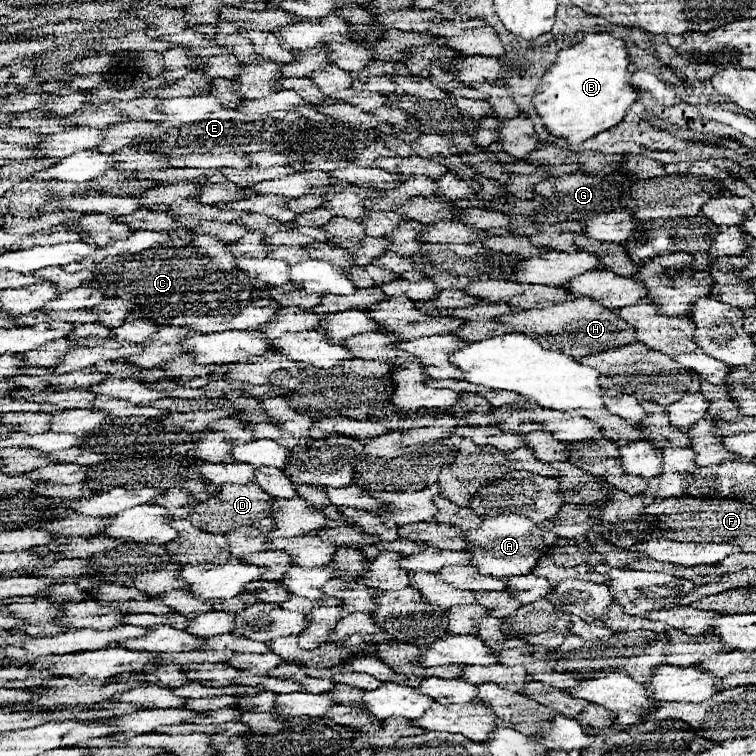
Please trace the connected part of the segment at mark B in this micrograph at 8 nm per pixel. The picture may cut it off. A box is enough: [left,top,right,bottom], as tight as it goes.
[534,32,640,144]

